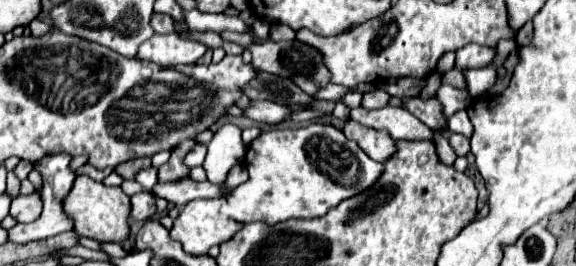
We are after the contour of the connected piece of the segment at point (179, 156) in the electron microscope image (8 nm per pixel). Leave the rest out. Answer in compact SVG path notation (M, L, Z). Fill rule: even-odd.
M186 140L172 150L170 160L158 170L158 182L176 182L190 176L190 168L184 164L184 156L196 146L194 140Z

